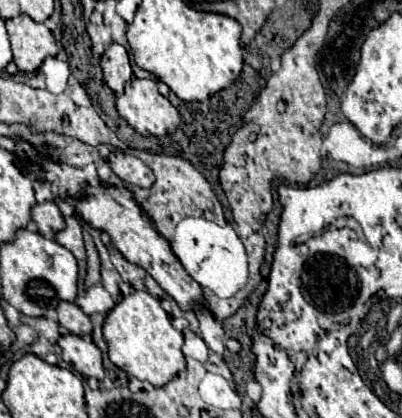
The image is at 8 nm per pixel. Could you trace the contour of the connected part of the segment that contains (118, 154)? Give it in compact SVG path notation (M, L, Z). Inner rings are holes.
M116 150L108 156L108 166L118 178L122 178L128 184L134 184L140 188L150 188L154 184L152 170L140 158L132 154L124 154L122 150Z

